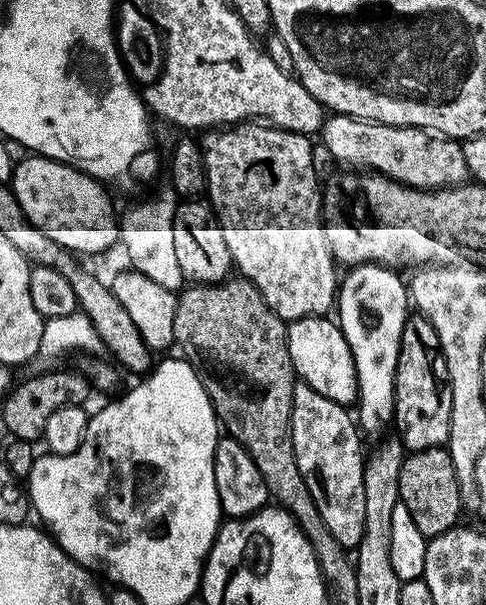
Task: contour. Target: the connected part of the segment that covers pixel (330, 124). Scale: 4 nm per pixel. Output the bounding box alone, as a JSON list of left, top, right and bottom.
[323,113,469,190]

